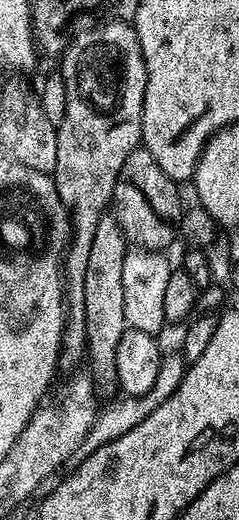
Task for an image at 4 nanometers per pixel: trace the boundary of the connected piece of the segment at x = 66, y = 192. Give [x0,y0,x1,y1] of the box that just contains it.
[54,22,146,373]

